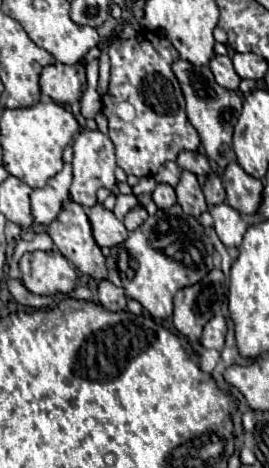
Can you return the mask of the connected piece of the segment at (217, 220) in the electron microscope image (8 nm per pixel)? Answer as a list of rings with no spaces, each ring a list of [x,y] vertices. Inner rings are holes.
[[[226,203],[212,207],[210,215],[214,217],[214,229],[216,229],[220,241],[226,247],[238,247],[242,243],[246,229],[248,229],[248,221]]]

